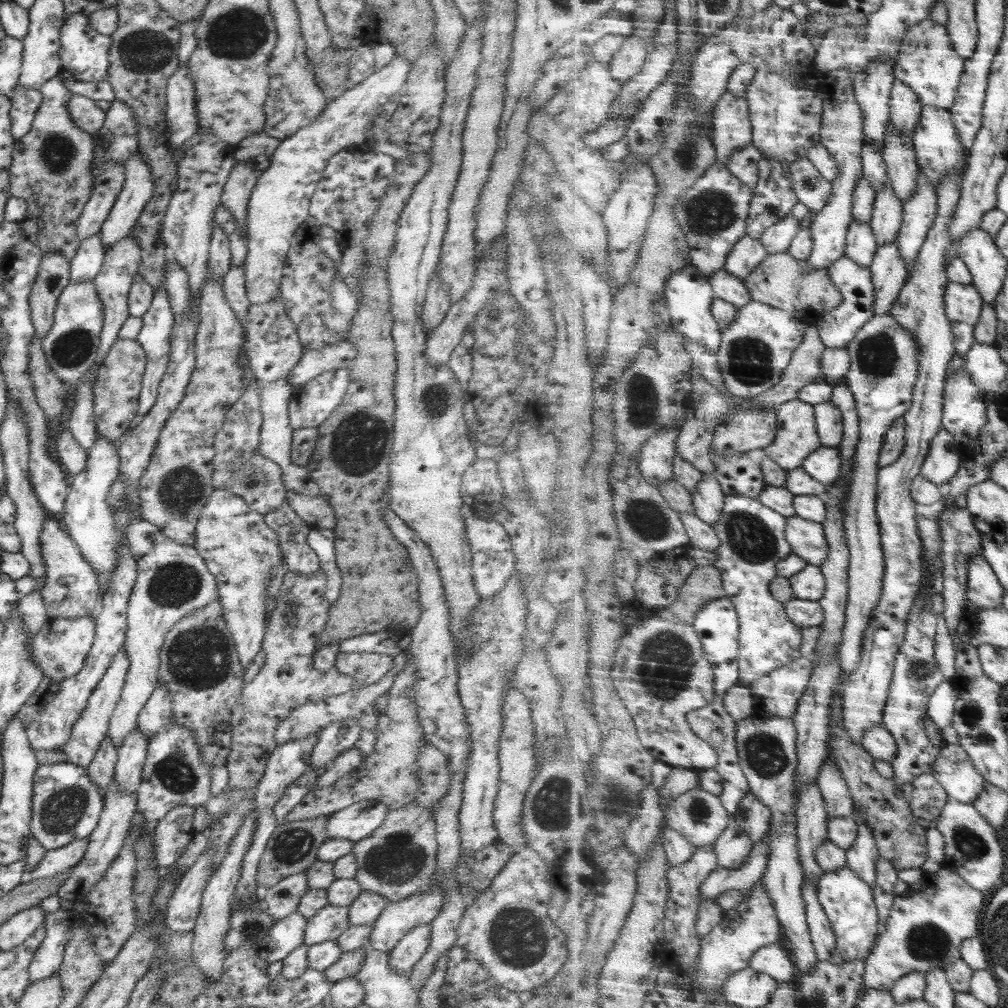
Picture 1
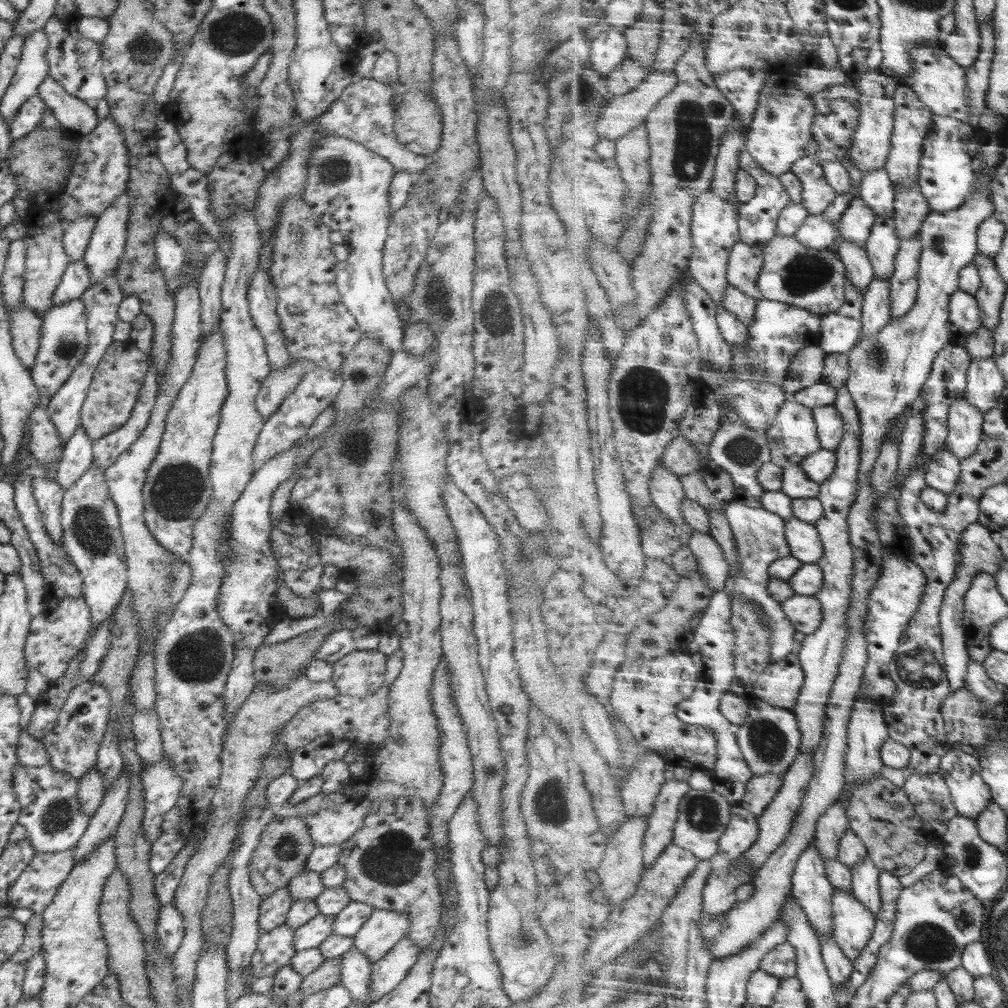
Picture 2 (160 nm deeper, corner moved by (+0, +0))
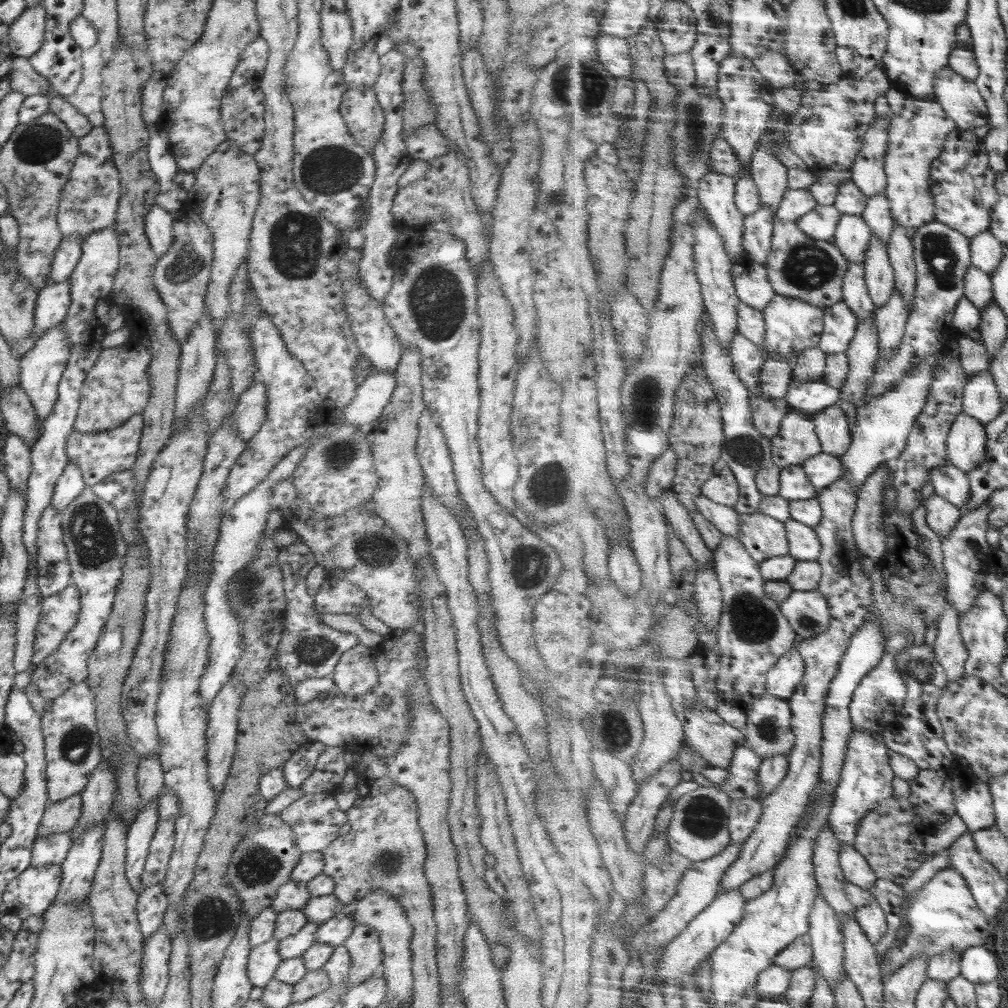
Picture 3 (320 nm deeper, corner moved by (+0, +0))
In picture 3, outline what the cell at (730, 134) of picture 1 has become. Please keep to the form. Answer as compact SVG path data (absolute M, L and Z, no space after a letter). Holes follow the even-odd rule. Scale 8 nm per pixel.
M710 172L701 182L699 197L709 218L723 234L728 254L734 264L747 252L744 244L747 216L736 204L738 177Z

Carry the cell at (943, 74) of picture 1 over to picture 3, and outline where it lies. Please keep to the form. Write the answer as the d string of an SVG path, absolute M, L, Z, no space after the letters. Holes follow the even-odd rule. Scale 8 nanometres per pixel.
M951 66L939 73L936 94L939 96L936 101L942 104L950 118L958 122L960 129L970 131L989 124L991 111L977 82L958 74Z

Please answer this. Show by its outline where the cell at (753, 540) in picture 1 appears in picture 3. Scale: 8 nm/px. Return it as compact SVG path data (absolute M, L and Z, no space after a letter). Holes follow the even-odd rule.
M763 512L741 514L740 540L760 562L791 554L791 543L788 537L787 524Z

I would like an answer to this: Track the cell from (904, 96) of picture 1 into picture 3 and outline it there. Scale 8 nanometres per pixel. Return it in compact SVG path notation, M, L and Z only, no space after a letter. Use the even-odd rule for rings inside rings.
M908 94L907 104L902 113L895 114L892 128L890 128L890 144L886 157L886 166L889 176L889 188L887 195L891 202L891 209L895 221L900 226L908 229L911 237L918 234L918 230L930 222L937 220L937 204L931 182L933 164L941 157L944 152L948 137L958 131L958 122L948 116L946 110L940 102L932 99L920 98Z

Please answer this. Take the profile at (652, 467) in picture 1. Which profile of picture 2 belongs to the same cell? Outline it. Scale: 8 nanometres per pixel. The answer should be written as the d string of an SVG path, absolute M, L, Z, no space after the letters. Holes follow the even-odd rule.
M660 461L658 469L654 471L650 492L652 492L655 504L665 514L668 514L668 517L674 521L674 524L685 528L688 523L686 518L684 518L682 505L686 501L687 492L685 491L682 478L666 469L663 461Z

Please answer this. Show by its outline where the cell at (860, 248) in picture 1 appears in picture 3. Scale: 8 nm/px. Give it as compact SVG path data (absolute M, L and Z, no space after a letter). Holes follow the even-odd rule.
M850 261L850 271L845 278L844 301L852 307L861 322L877 314L875 299L868 288L866 264L858 265Z

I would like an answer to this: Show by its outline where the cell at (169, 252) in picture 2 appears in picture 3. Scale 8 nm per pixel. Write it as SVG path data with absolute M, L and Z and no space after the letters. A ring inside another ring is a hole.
M154 203L146 213L144 228L148 237L152 251L157 258L162 258L172 242L173 214L169 213L156 203Z

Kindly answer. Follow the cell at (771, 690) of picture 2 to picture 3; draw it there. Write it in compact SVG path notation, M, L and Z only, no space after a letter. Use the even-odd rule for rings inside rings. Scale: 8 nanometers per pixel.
M792 649L772 668L767 680L767 692L785 699L796 694L807 673L807 664L799 650Z

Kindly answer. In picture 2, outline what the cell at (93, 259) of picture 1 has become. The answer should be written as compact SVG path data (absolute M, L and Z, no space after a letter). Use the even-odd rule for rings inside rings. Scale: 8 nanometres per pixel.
M84 260L69 263L62 275L58 287L52 295L53 306L66 304L69 300L76 300L91 286L88 267Z

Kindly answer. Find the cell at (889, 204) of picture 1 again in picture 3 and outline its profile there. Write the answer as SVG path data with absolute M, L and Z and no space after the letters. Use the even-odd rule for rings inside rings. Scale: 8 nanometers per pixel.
M873 237L871 249L866 258L867 283L877 308L886 306L896 288L896 268L889 253L890 242Z

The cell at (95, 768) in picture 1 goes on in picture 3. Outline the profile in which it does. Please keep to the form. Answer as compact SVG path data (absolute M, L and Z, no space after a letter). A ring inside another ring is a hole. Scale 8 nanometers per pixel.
M81 792L58 802L48 803L38 825L38 836L62 834L79 821L81 815Z

